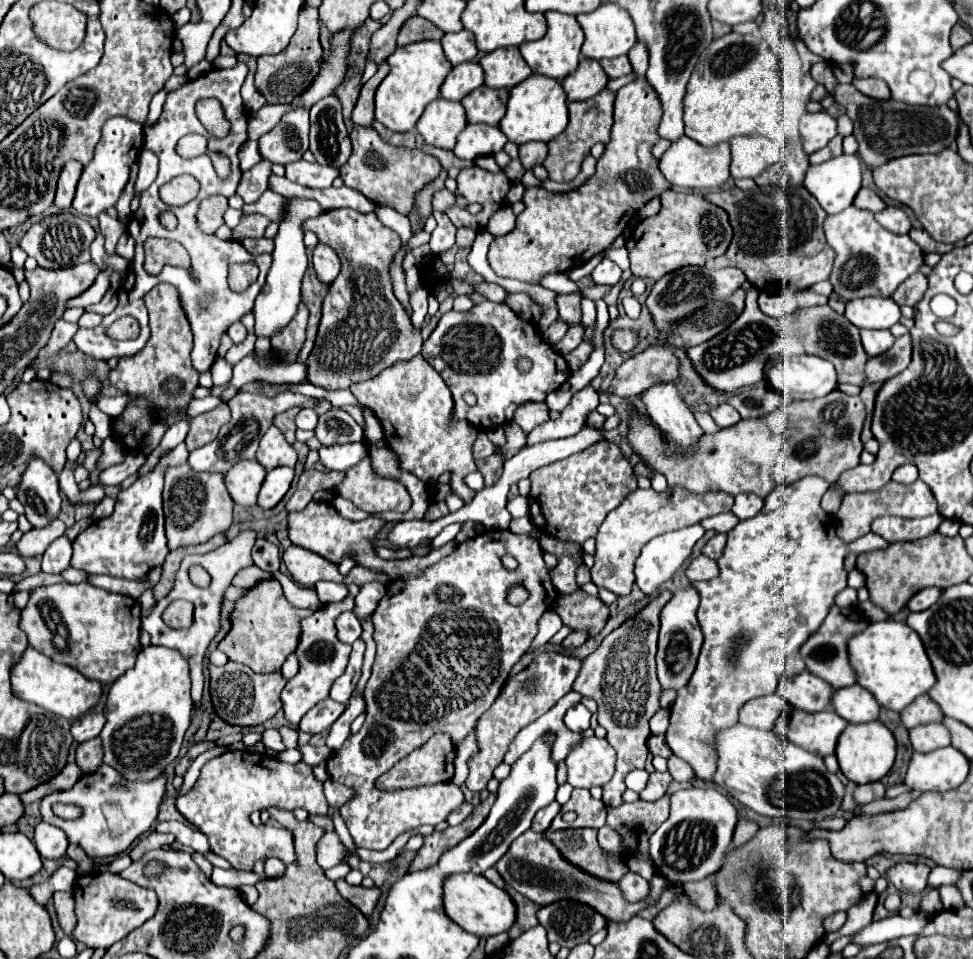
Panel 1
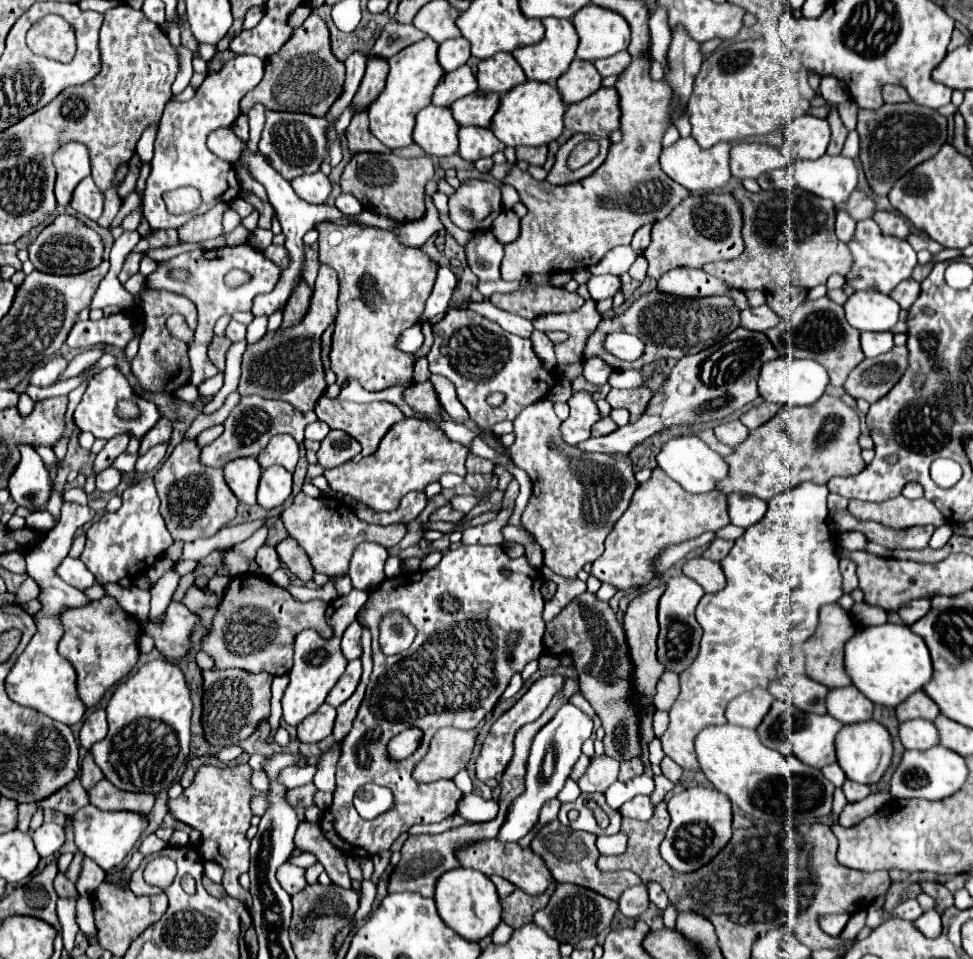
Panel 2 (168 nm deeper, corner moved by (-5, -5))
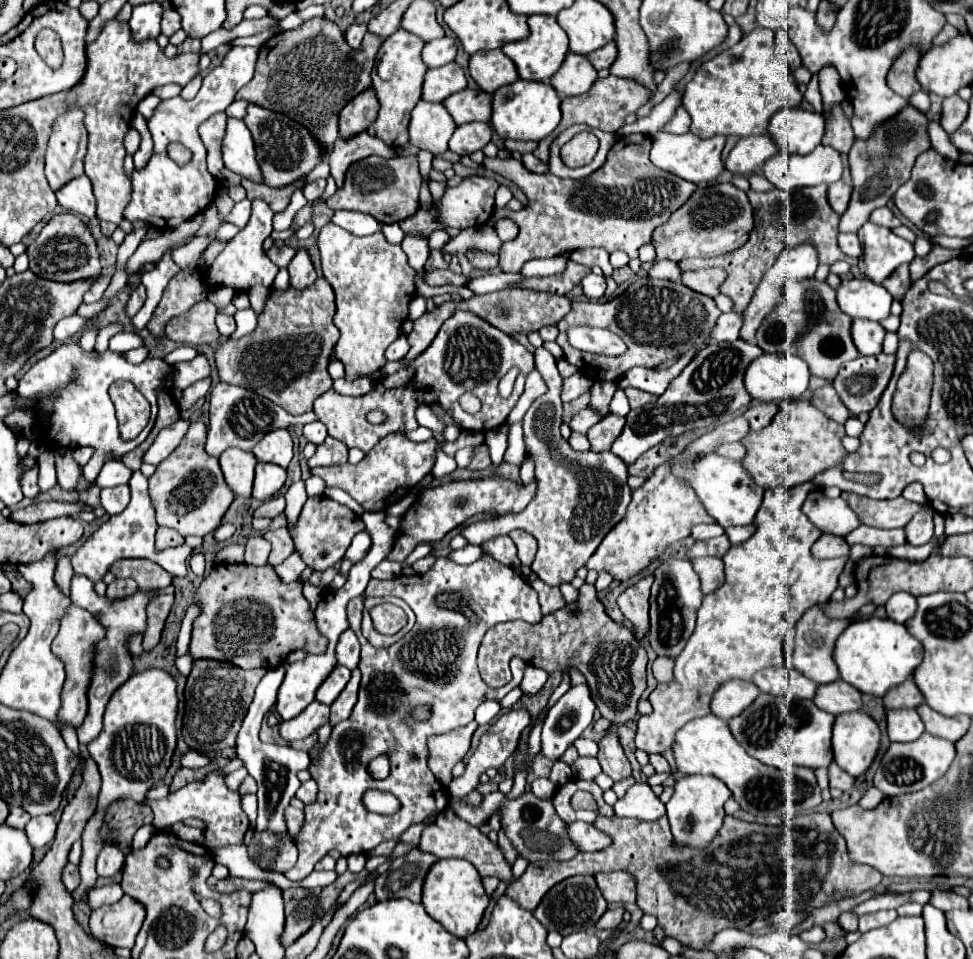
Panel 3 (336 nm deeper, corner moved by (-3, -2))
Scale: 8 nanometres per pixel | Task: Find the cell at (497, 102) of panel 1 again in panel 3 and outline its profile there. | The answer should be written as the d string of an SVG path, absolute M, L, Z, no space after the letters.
M464 88L462 92L448 96L442 104L458 126L474 122L474 120L478 120L478 122L490 120L490 110L492 110L490 94L486 94L482 90Z

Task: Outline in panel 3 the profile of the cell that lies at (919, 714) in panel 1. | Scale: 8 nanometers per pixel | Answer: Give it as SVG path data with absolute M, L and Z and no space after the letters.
M908 678L906 682L890 688L890 692L886 692L886 696L882 700L884 700L886 710L898 710L898 708L916 708L916 706L920 706L924 702L924 696L916 688L914 680Z

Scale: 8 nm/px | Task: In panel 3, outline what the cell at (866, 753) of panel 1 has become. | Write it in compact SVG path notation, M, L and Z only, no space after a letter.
M844 712L834 720L834 760L852 776L860 776L880 746L878 724L864 712Z

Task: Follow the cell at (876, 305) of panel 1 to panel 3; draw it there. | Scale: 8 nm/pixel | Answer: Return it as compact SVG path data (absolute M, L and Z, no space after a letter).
M852 278L842 280L836 290L836 300L842 312L850 318L866 318L866 320L884 320L890 314L892 296L880 284L870 282L868 278Z

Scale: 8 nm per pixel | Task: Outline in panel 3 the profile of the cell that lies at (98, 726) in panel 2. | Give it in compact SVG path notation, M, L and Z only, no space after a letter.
M78 576L72 578L72 586L70 586L72 602L76 606L88 610L106 628L106 636L94 644L94 672L90 676L90 686L88 686L88 692L86 692L88 714L86 714L84 724L78 728L80 744L88 744L100 734L104 708L106 708L112 692L132 676L134 664L132 664L132 654L128 650L128 640L134 634L144 634L146 632L146 606L148 606L148 600L150 600L152 592L158 592L158 590L138 588L132 596L114 600L114 598L108 598L108 596L98 596L92 586L94 584L88 578L78 578Z

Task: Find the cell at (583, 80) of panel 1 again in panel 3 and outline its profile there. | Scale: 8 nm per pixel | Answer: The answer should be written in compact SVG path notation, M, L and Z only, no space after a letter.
M568 52L560 70L550 78L550 84L560 96L580 96L590 90L596 80L596 70L582 54Z

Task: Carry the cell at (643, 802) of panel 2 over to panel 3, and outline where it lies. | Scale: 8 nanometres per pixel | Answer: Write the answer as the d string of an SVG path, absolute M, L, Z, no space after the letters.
M634 784L612 808L614 816L632 816L642 820L656 820L666 814L664 804L654 796L648 784Z

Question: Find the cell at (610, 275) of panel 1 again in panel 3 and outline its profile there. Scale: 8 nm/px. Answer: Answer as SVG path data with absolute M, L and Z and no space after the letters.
M588 274L586 278L582 278L582 292L586 298L592 298L592 300L598 300L604 296L604 290L606 290L606 282L604 282L604 276L596 276L596 274Z

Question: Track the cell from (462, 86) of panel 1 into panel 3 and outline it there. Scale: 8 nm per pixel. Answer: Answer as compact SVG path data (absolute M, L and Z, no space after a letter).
M450 62L446 66L432 68L426 72L422 98L430 102L442 102L450 94L464 90L464 88L466 88L464 70L456 62Z

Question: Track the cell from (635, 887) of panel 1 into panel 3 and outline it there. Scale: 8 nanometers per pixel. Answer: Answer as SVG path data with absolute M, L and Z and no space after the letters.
M616 908L616 910L606 910L602 914L602 918L596 922L596 930L610 930L610 928L616 928L620 922L622 922L622 914L624 914L624 908Z

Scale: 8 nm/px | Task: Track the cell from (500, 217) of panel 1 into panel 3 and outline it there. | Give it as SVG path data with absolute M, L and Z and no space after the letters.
M510 218L498 220L494 228L496 228L496 232L498 232L498 236L500 236L502 242L506 242L506 240L514 240L514 238L518 236L518 226L516 226Z

